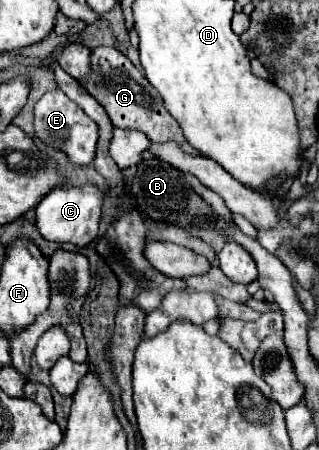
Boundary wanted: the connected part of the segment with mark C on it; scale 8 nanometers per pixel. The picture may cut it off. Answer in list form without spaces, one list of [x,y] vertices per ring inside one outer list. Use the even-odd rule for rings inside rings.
[[[74,186],[52,190],[44,200],[36,206],[36,228],[40,236],[48,242],[58,244],[76,244],[78,248],[88,246],[98,236],[98,220],[100,220],[102,196],[94,186]]]

